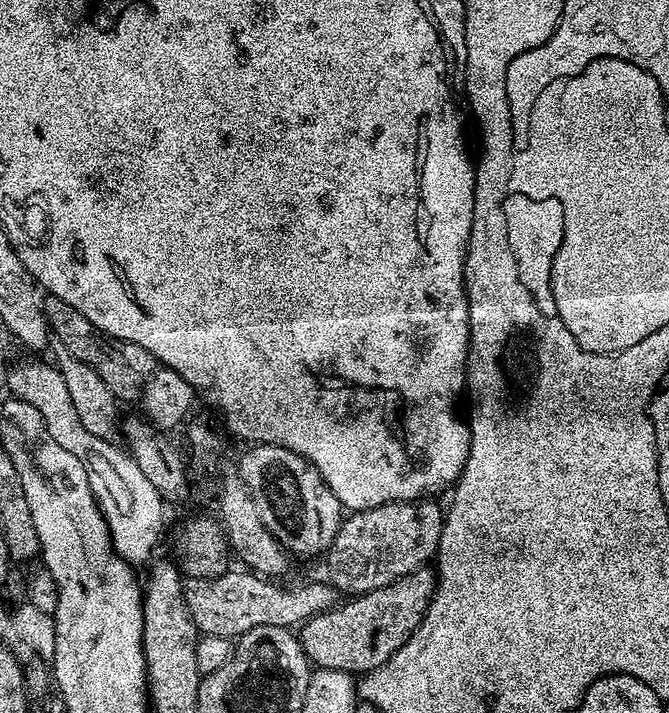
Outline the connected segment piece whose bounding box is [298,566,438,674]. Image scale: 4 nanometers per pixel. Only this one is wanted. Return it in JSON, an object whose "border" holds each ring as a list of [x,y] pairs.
{"border":[[[423,566],[381,589],[353,595],[328,612],[319,612],[299,629],[300,644],[316,668],[330,668],[353,674],[372,672],[382,666],[418,630],[436,592],[437,575]]]}

